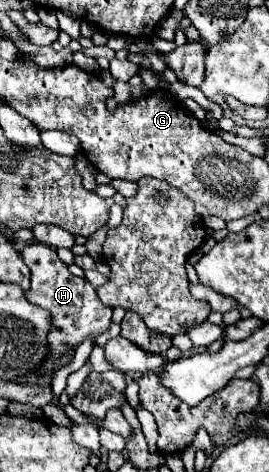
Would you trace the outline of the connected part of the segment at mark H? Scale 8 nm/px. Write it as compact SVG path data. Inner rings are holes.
M26 244L20 250L22 260L26 262L26 266L30 268L30 290L26 290L26 300L30 300L32 304L44 308L50 312L50 332L48 332L48 352L46 352L46 360L42 362L42 368L38 368L34 374L26 374L22 376L22 384L30 384L30 386L40 386L46 388L50 386L56 370L54 370L54 362L60 360L66 352L74 352L86 338L96 340L96 336L100 336L104 330L110 328L110 318L112 318L112 308L104 306L98 296L94 286L80 276L74 276L68 272L66 264L56 256L56 250L46 246L46 244Z

